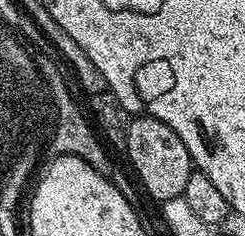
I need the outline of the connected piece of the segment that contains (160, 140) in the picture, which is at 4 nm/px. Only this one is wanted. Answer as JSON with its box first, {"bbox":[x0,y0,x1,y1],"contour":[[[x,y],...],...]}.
{"bbox":[124,115,194,201],"contour":[[[138,115],[131,120],[128,132],[124,135],[124,143],[128,146],[128,159],[144,186],[144,191],[155,201],[179,199],[186,189],[186,181],[190,181],[194,164],[186,145],[182,145],[182,137],[170,129],[162,121],[149,115]]]}

